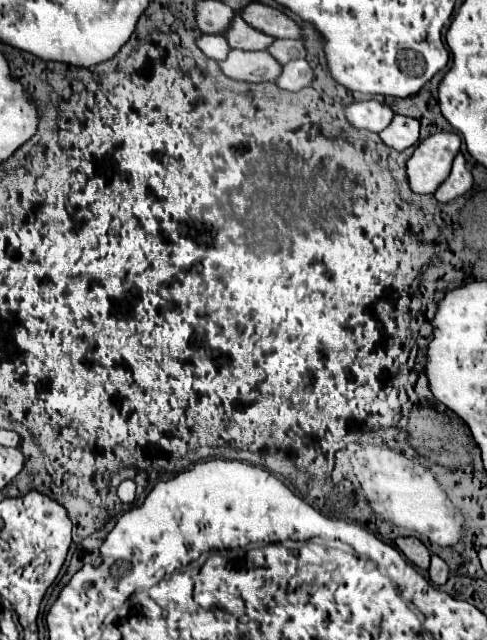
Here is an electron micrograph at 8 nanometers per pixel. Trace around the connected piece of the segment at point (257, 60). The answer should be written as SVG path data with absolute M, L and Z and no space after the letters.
M231 49L225 61L219 61L221 71L235 79L235 81L247 81L247 83L261 83L261 81L271 81L277 73L279 67L275 59L271 59L265 51L241 51L241 49Z

